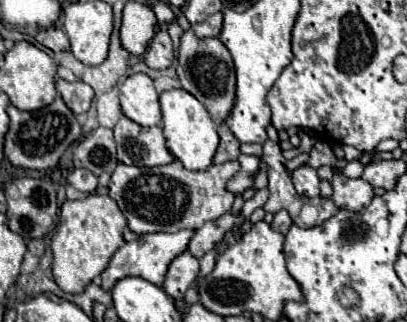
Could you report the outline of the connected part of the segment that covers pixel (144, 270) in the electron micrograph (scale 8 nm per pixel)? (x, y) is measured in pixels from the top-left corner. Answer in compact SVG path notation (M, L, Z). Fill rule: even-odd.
M177 231L177 233L149 233L149 235L143 235L139 237L137 241L133 243L125 243L123 247L117 249L117 253L111 257L107 269L101 273L101 287L105 291L111 291L113 285L123 279L123 277L143 277L155 285L161 285L163 283L163 277L165 277L165 271L171 263L173 257L177 257L179 253L185 251L189 239L191 239L193 231Z

